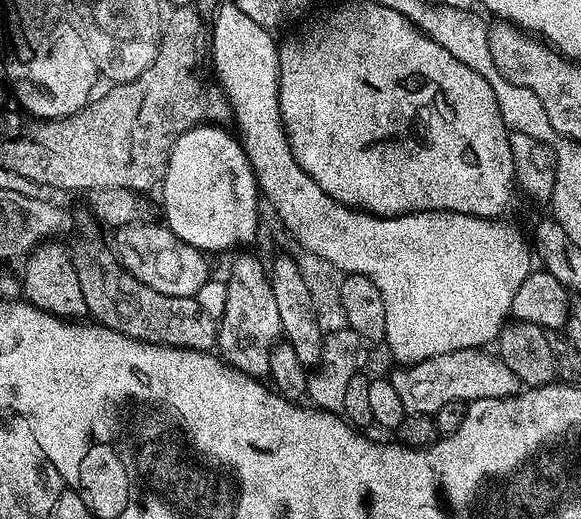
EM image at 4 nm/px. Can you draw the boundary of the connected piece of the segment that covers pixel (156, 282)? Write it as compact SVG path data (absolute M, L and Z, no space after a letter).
M133 223L115 230L112 247L117 259L132 276L150 289L170 297L195 298L210 275L209 258L205 252L187 245L167 226L146 224Z

